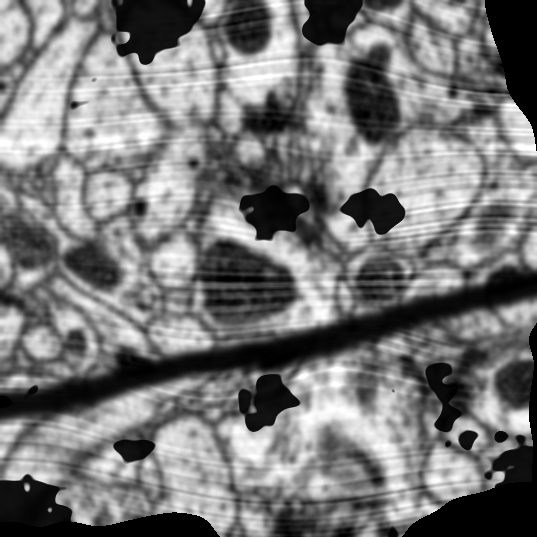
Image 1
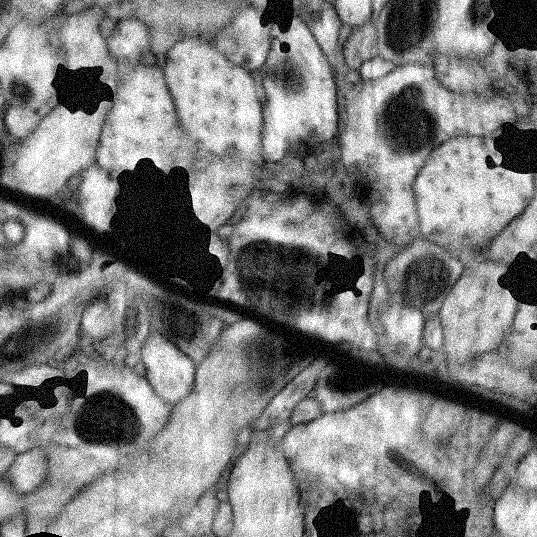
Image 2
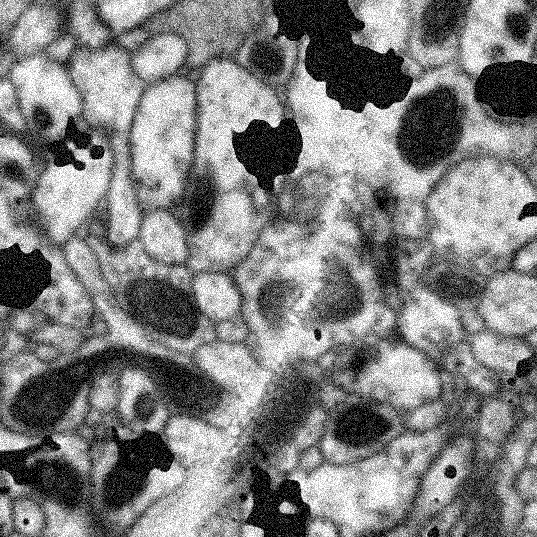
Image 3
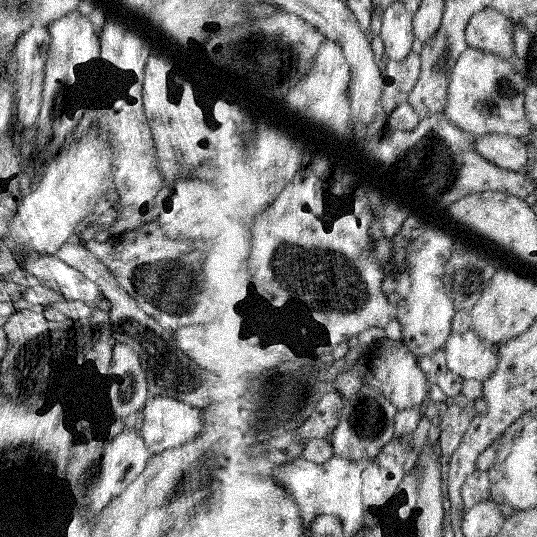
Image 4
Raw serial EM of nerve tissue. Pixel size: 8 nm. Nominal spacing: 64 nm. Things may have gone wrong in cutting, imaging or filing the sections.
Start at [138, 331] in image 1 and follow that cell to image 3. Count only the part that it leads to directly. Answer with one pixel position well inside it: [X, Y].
[41, 399]

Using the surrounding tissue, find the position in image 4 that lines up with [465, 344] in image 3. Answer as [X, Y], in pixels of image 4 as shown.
[447, 348]

